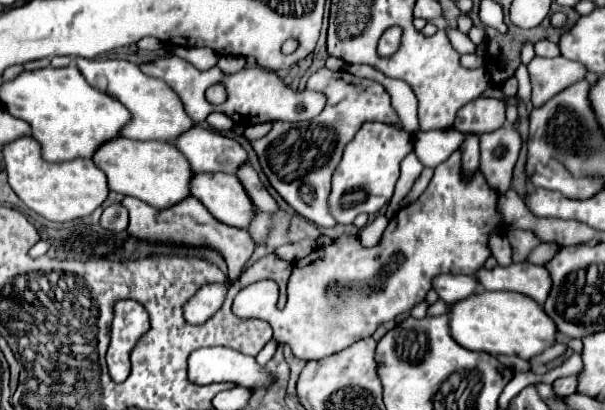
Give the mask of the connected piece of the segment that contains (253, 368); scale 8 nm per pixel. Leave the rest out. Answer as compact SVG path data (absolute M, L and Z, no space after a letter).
M203 347L189 357L189 381L195 385L231 382L248 389L266 389L274 380L255 357L229 347Z

